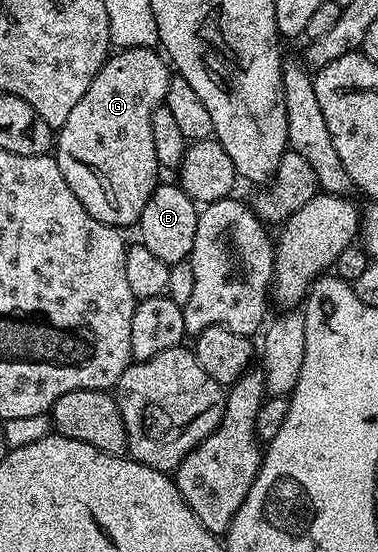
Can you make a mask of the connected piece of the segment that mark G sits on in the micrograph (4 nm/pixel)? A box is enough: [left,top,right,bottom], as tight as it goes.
[54,48,171,230]

